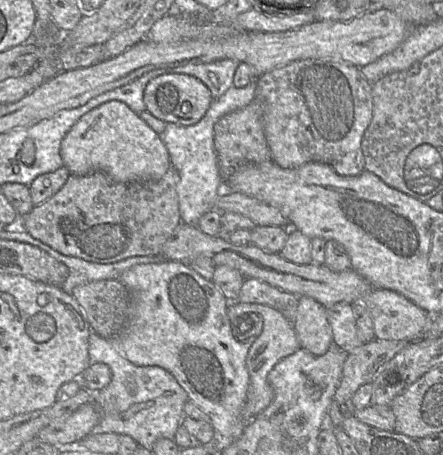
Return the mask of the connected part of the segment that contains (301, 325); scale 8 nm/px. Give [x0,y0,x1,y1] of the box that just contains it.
[293,297,333,355]

